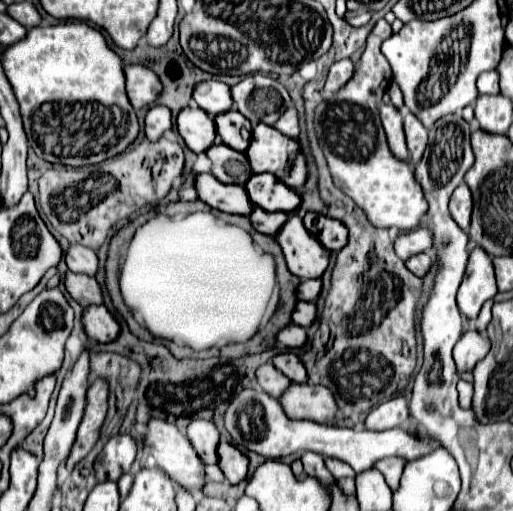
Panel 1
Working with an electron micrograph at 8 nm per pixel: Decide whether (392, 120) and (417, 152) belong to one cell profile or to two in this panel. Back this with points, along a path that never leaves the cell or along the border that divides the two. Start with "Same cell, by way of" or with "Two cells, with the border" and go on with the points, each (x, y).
Two cells, with the border (403, 112), (404, 133), (406, 136), (406, 145), (410, 160)

